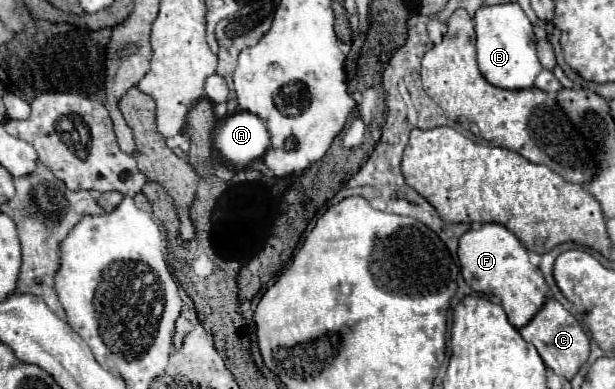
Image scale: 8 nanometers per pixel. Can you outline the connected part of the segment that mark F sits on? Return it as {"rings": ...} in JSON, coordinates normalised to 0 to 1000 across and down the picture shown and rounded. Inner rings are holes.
{"rings":[[[790,573],[784,584],[764,589],[748,609],[745,661],[754,722],[771,748],[810,763],[826,810],[826,825],[839,846],[852,841],[881,794],[891,753],[881,697],[859,671],[859,645],[823,584],[810,573]]]}

